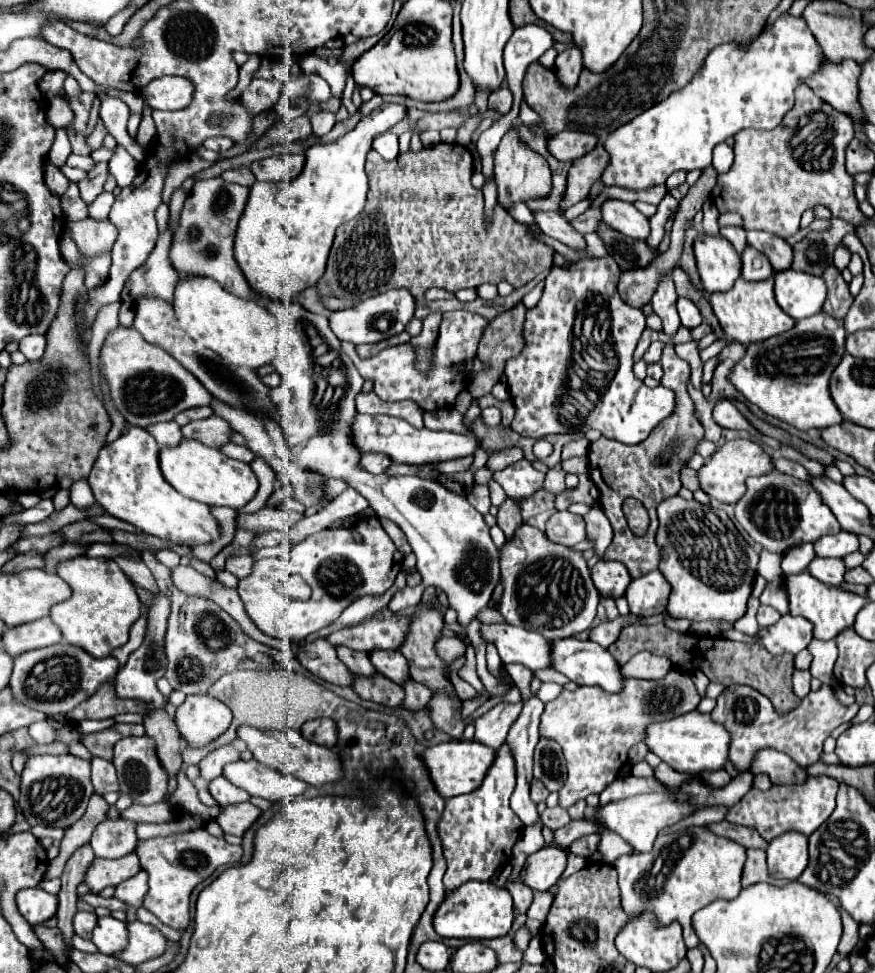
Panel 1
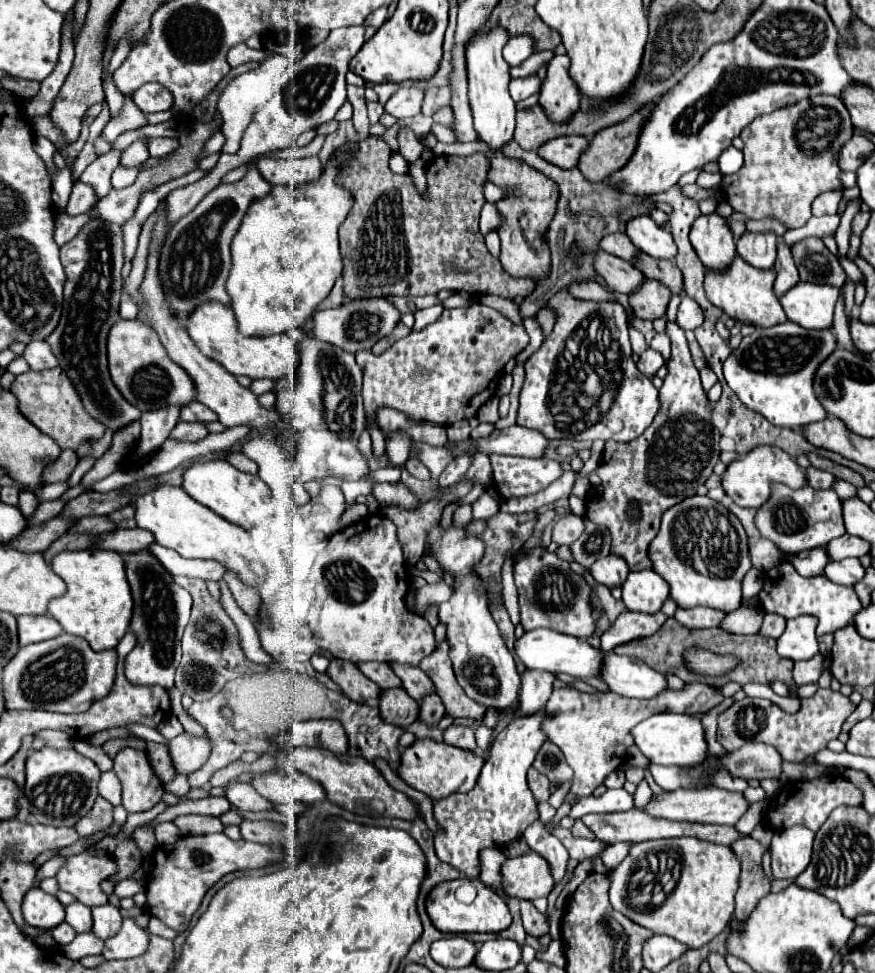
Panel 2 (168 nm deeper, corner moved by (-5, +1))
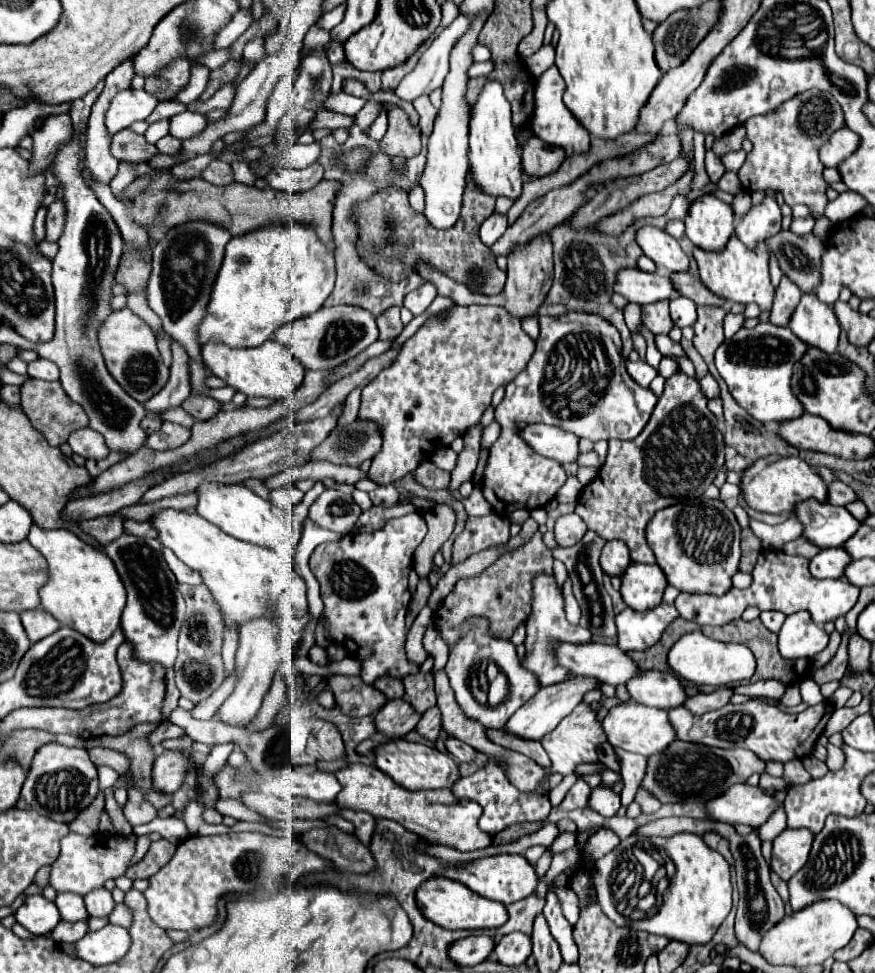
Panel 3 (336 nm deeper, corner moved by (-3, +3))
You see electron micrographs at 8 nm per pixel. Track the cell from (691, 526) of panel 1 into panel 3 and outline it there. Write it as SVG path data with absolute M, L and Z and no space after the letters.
M697 498L659 510L647 524L647 542L657 558L657 566L667 578L667 584L675 586L679 592L723 596L725 590L733 586L731 578L739 570L741 558L741 526L737 524L735 514L721 500Z

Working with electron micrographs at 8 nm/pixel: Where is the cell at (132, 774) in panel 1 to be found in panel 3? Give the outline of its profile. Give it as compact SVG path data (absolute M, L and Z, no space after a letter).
M133 782L127 788L127 794L129 794L129 798L127 798L127 804L123 806L123 812L125 812L125 818L131 826L151 822L157 816L157 810L145 798L145 792L141 792L137 786L133 786Z

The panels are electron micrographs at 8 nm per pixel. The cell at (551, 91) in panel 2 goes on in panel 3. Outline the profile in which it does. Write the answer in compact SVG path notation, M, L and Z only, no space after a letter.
M555 66L545 70L537 78L537 84L535 84L535 114L531 118L533 130L541 140L563 148L567 156L571 156L575 152L587 152L589 150L589 134L577 122L575 114L571 114L571 110L567 110L567 106L563 104L563 92L565 92L565 82L563 82L563 78L561 78L561 74Z

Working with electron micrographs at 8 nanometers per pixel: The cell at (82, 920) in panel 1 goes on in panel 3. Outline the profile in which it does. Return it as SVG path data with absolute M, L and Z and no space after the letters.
M59 892L55 898L55 906L59 908L61 920L67 922L79 922L79 920L87 920L89 914L83 906L83 898L71 892Z

